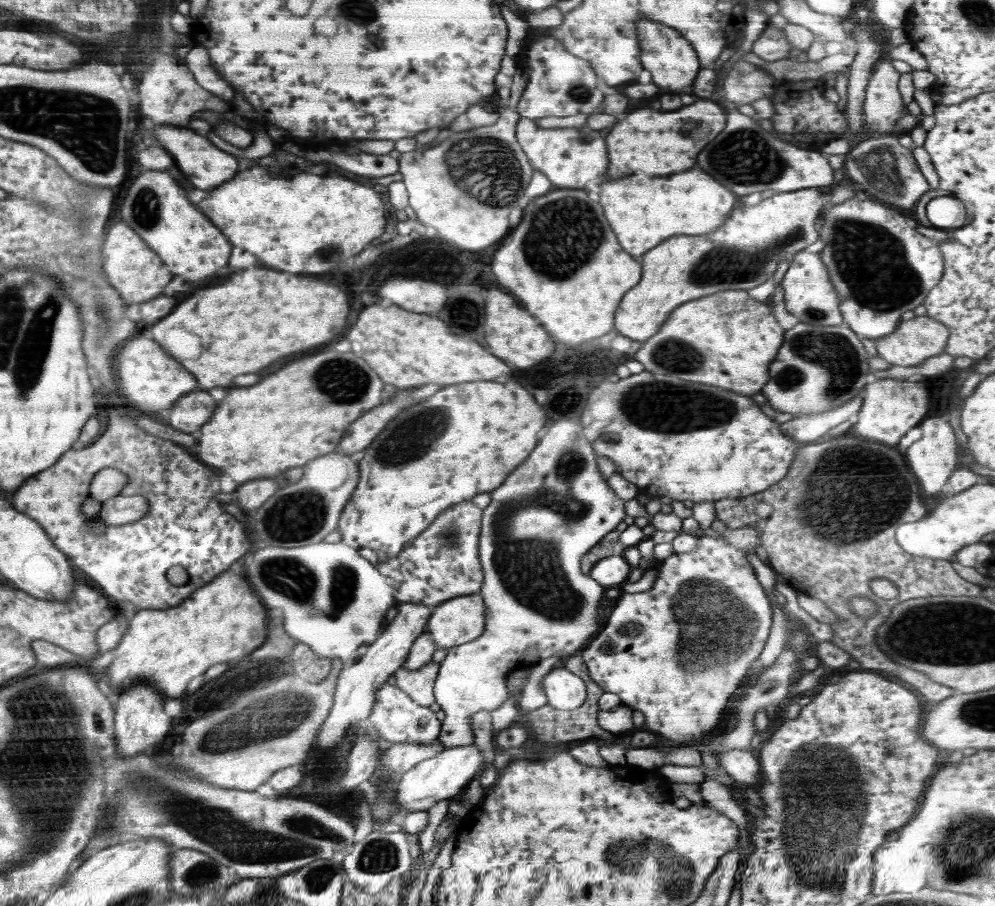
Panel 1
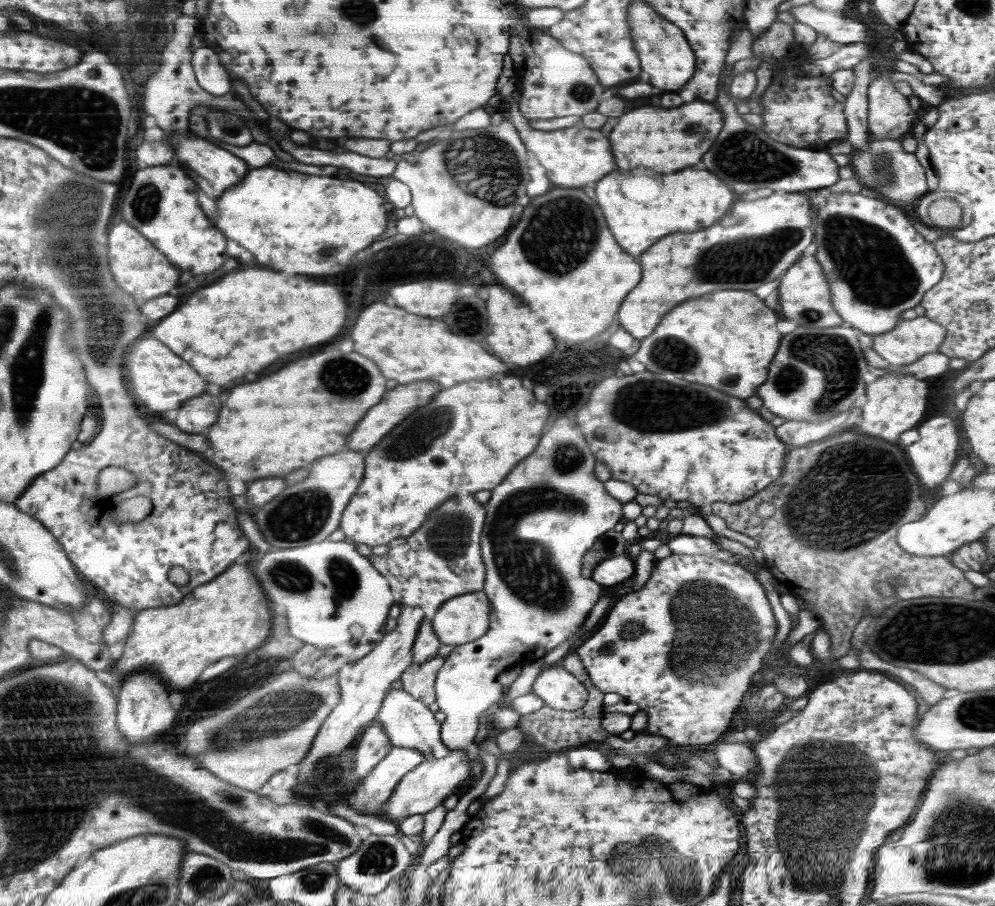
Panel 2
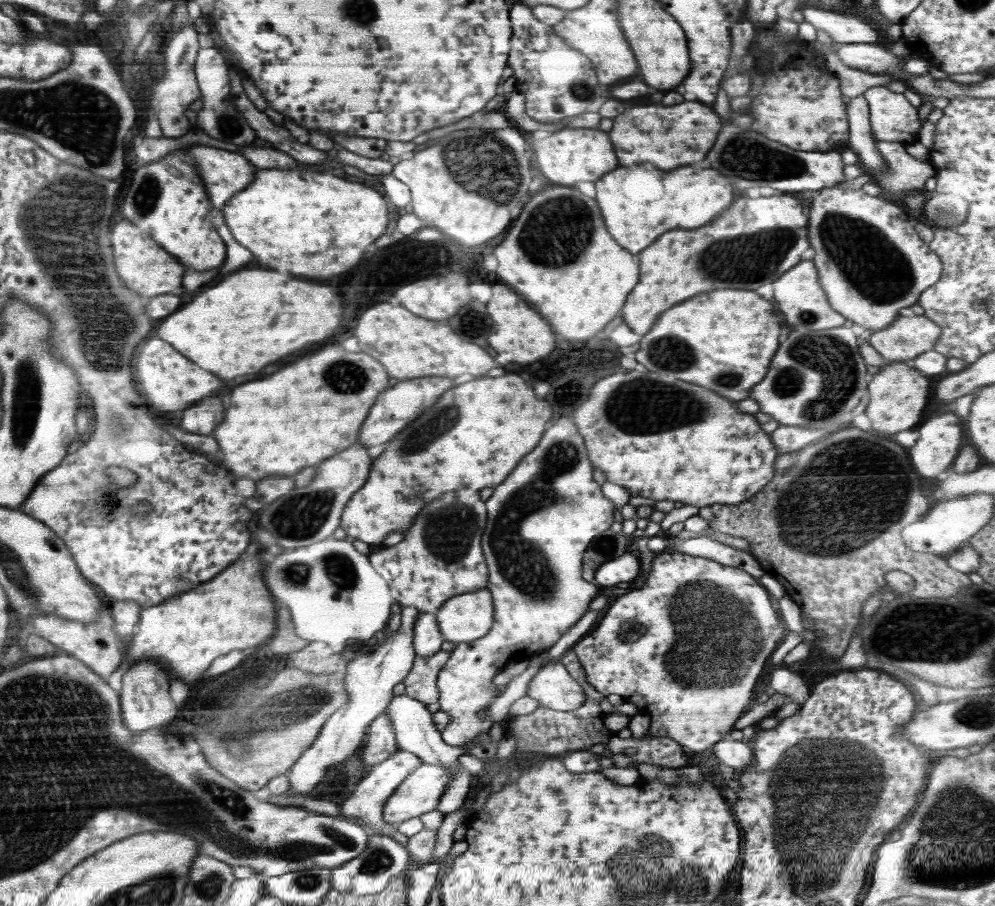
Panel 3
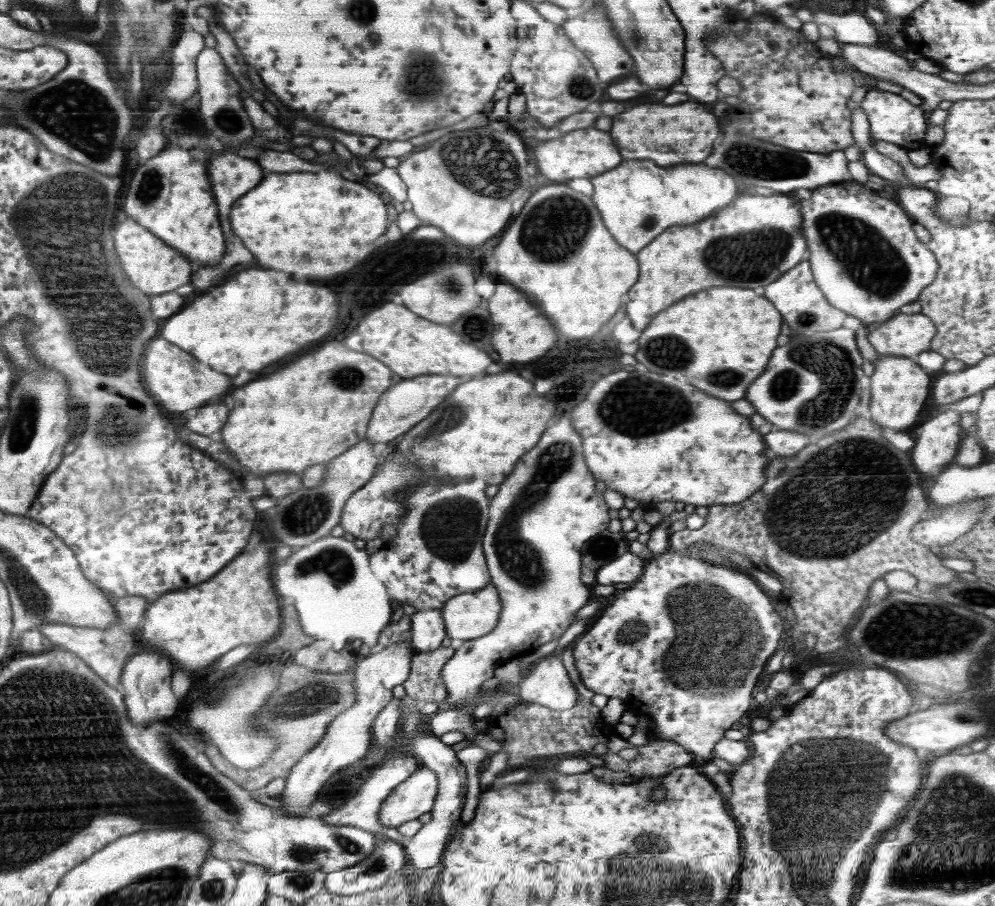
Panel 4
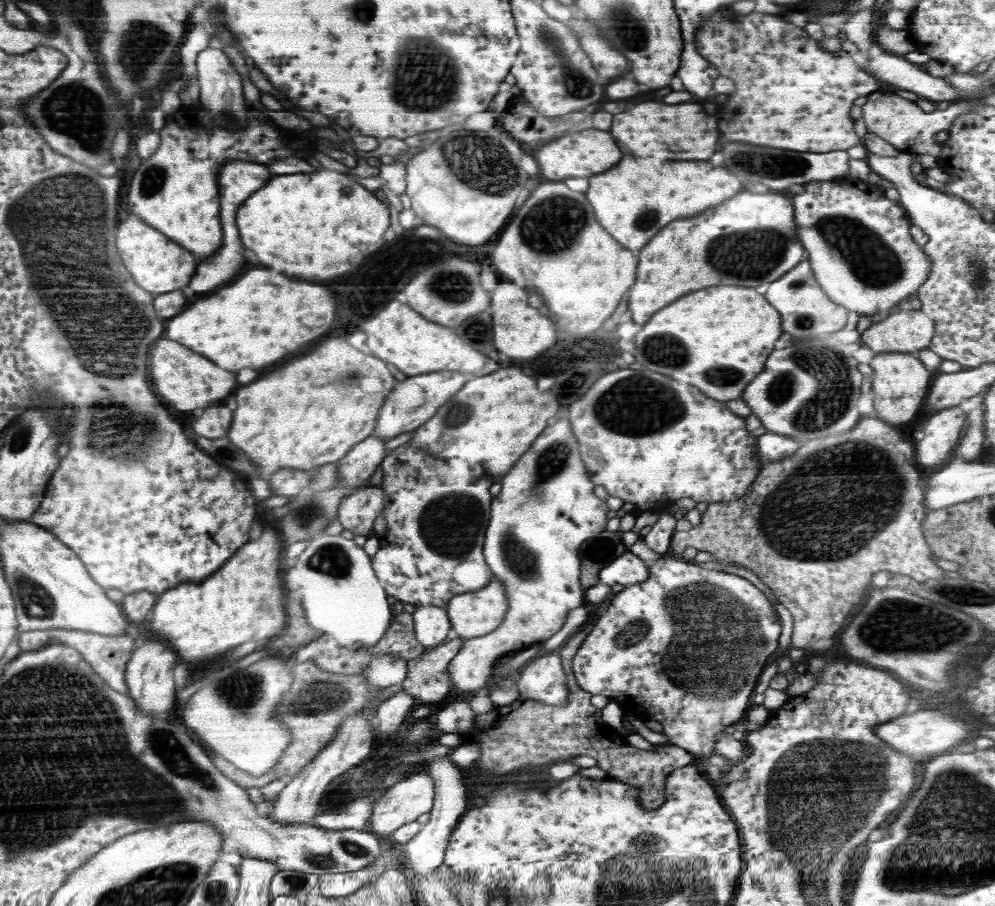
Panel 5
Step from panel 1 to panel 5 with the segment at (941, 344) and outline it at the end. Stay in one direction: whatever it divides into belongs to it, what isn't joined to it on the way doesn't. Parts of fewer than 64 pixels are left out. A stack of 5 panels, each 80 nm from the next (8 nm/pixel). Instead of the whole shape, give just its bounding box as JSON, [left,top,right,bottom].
[859,310,935,354]

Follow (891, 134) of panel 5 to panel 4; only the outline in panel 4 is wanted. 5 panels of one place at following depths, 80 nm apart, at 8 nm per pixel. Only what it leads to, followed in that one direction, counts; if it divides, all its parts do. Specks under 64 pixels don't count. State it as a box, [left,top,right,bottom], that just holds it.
[860,88,949,153]

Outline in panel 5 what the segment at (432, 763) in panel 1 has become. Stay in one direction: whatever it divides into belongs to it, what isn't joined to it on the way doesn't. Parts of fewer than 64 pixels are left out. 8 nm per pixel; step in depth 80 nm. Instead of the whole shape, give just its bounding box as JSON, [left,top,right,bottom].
[369,772,433,834]

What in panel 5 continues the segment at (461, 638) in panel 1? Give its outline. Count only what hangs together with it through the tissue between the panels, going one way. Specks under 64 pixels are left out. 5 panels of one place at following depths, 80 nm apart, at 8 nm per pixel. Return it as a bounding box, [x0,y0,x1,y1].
[445,579,508,640]

